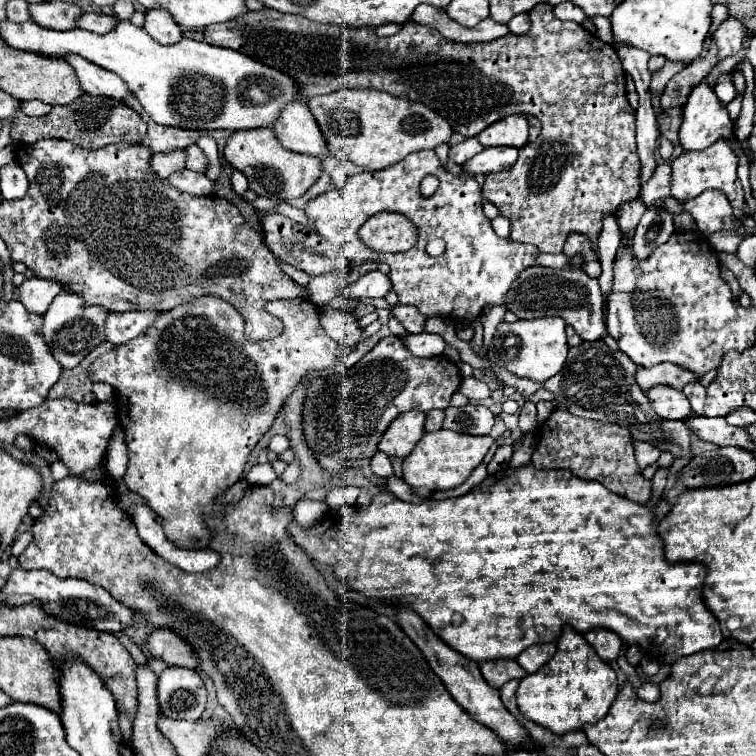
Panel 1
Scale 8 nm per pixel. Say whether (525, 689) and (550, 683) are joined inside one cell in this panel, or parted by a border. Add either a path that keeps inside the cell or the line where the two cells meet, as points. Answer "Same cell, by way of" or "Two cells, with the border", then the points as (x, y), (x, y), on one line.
Same cell, by way of (543, 685)

